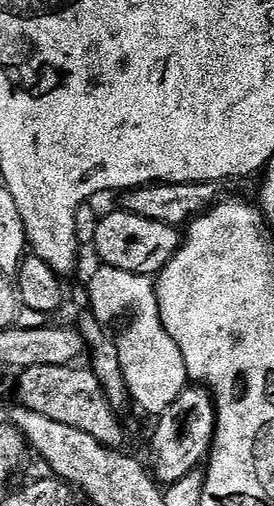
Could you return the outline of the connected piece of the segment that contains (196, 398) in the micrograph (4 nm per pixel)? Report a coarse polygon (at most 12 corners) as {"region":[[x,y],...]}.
{"region":[[186,388],[159,417],[152,473],[169,486],[209,455],[211,393]]}

